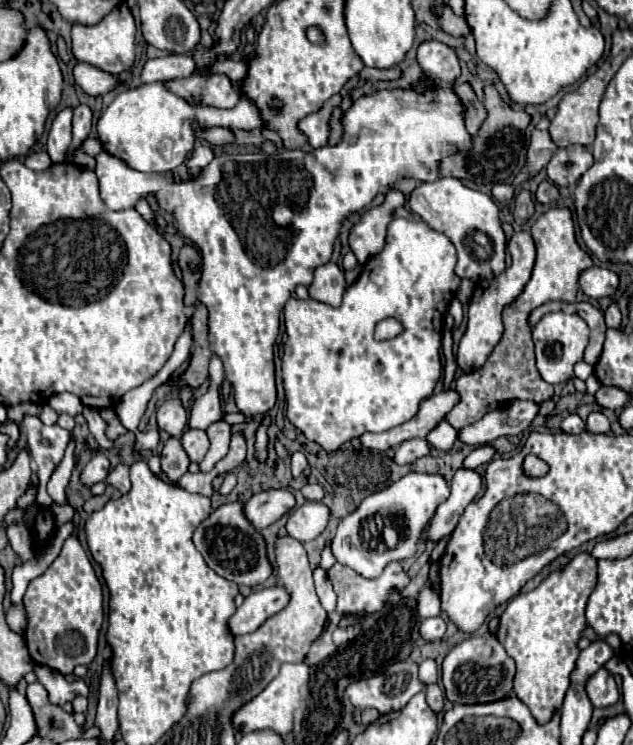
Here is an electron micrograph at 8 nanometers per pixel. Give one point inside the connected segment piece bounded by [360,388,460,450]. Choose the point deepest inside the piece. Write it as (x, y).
(433, 410)

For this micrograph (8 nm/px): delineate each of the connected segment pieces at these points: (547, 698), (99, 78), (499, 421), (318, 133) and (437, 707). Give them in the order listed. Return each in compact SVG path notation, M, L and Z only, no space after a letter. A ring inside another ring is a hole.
M578 554L564 570L552 572L538 588L526 594L518 594L508 602L508 608L500 616L500 628L496 632L498 640L506 648L508 656L516 662L516 674L514 674L514 692L516 696L530 708L532 716L544 724L550 720L552 712L560 708L564 692L568 688L568 676L576 664L576 658L580 654L576 642L580 638L580 632L586 626L584 608L586 600L596 584L596 560L590 554Z
M78 62L74 66L74 78L76 84L90 96L102 96L122 84L122 80L116 74L98 70L96 66L90 66L86 62Z
M510 402L510 406L502 406L502 410L488 412L482 420L460 430L460 440L466 444L482 446L494 442L498 436L520 434L526 430L532 420L538 416L540 404L536 402Z
M335 94L322 106L322 110L314 112L314 114L308 114L306 118L302 118L298 122L298 128L300 132L308 138L308 144L312 148L320 148L320 146L326 146L328 142L328 118L330 118L330 112L334 106L338 106L342 101L342 97L339 94Z
M438 684L428 686L428 690L426 690L426 702L428 702L428 706L430 706L436 714L442 710L442 706L444 706L444 692L442 692L442 688L440 688Z

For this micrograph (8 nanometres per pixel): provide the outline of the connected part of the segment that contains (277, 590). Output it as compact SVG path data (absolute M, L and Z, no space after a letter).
M280 586L264 588L252 592L244 598L244 604L228 620L228 630L232 636L254 632L266 618L280 612L288 604L288 594Z

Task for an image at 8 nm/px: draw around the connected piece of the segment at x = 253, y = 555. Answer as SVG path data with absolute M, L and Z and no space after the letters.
M230 502L222 504L212 514L196 528L194 532L194 544L204 556L206 564L226 580L236 582L238 586L256 586L262 584L272 568L266 558L266 544L260 532L244 518L242 504L240 502Z

